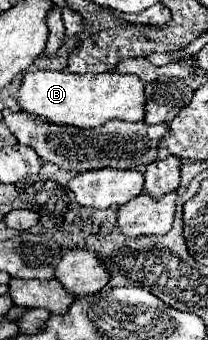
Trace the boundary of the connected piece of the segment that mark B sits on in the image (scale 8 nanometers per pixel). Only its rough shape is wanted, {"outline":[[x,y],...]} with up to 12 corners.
{"outline":[[26,72],[18,106],[46,124],[144,120],[132,74]]}

